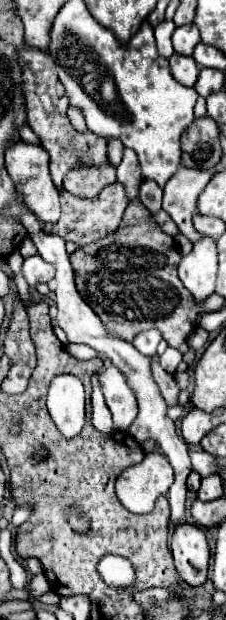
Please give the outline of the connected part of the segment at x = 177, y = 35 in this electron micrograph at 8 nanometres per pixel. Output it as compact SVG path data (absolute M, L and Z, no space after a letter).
M195 25L177 27L173 33L173 47L179 55L191 55L199 41L201 41L201 37L199 37L199 29Z

